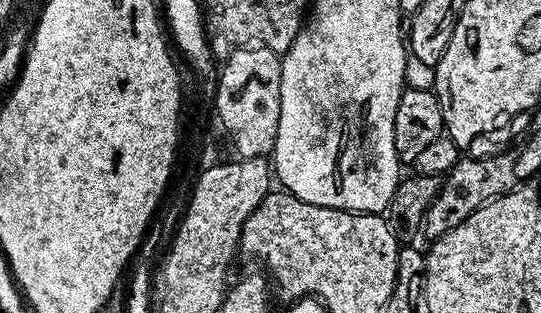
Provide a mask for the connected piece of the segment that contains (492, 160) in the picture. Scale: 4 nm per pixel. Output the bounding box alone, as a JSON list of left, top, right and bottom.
[421,152,519,242]

